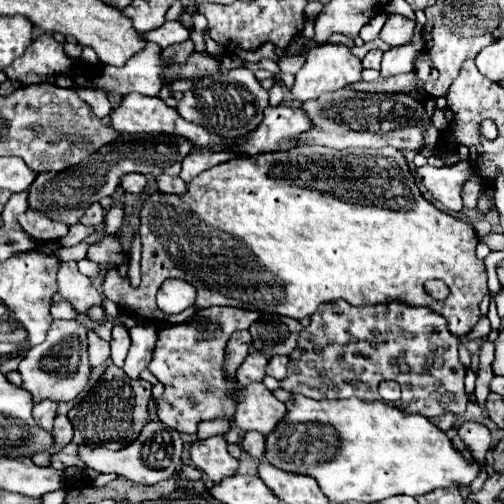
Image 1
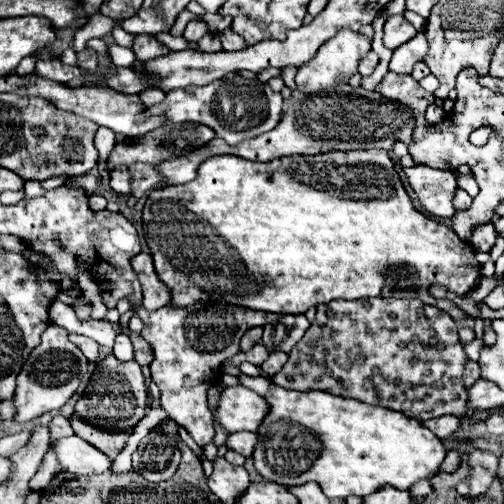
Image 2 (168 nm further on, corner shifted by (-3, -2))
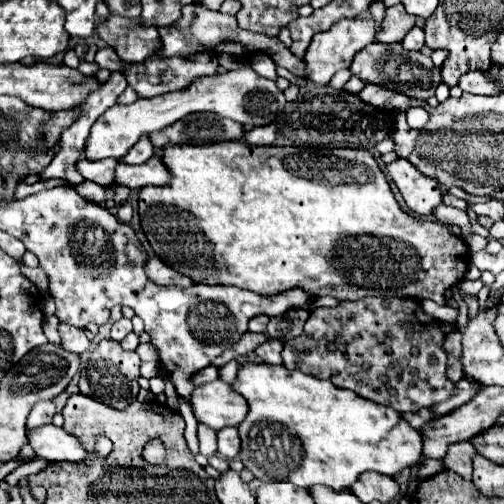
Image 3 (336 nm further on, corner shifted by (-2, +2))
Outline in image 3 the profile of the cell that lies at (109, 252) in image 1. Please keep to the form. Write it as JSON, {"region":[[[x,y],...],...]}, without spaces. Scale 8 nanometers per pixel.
{"region":[[[151,258],[147,262],[145,272],[159,286],[191,286],[193,284],[193,280],[189,280],[189,276],[173,272],[173,268],[169,268],[167,264],[163,264],[159,258]]]}

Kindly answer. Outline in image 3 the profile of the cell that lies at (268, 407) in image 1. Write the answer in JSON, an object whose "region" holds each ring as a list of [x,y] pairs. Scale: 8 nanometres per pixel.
{"region":[[[221,380],[195,386],[191,392],[191,406],[197,422],[213,430],[239,426],[247,414],[247,400],[237,392],[231,392],[231,386]]]}

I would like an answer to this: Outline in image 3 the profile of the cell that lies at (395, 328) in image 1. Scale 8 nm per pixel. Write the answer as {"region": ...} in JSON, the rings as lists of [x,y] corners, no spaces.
{"region":[[[363,298],[363,300],[355,300],[355,302],[341,302],[339,306],[335,308],[315,308],[305,324],[305,330],[301,336],[297,336],[295,340],[289,340],[283,348],[283,364],[291,370],[301,370],[305,374],[311,374],[315,378],[327,378],[331,380],[335,386],[339,388],[347,388],[347,390],[353,390],[357,392],[359,396],[367,398],[367,400],[373,400],[377,404],[383,404],[383,406],[389,406],[389,408],[395,408],[397,412],[405,414],[405,412],[415,412],[415,410],[421,410],[421,408],[429,408],[431,404],[437,404],[437,402],[443,402],[451,396],[453,392],[453,382],[447,380],[445,376],[445,366],[447,366],[447,354],[443,352],[441,344],[443,344],[443,332],[439,328],[439,322],[431,316],[427,316],[419,306],[415,310],[407,308],[407,302],[409,298]]]}

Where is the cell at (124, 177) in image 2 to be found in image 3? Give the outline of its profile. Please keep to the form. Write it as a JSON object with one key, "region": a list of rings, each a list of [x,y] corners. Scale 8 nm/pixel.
{"region":[[[103,158],[103,160],[97,160],[97,162],[79,160],[75,166],[77,166],[77,172],[79,172],[85,180],[91,180],[91,182],[101,184],[101,186],[109,186],[109,184],[113,182],[115,164],[117,164],[117,160]]]}

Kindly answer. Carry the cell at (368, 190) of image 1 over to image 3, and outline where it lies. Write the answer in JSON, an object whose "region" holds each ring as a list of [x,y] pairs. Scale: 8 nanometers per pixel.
{"region":[[[221,142],[209,146],[193,144],[167,144],[161,150],[161,160],[171,174],[171,184],[165,186],[145,186],[139,192],[139,216],[141,226],[151,242],[155,254],[173,270],[189,276],[197,284],[219,284],[219,286],[237,286],[259,294],[279,294],[291,288],[303,288],[315,296],[335,296],[339,300],[361,300],[367,296],[399,296],[399,298],[429,298],[437,304],[445,304],[445,290],[459,284],[465,278],[469,268],[467,244],[453,236],[449,228],[433,220],[419,220],[405,214],[381,168],[367,150],[353,148],[313,148],[313,146],[249,146],[247,142]]]}

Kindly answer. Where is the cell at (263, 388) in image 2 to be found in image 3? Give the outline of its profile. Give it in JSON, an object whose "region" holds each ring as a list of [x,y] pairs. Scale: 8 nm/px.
{"region":[[[237,360],[227,362],[225,366],[219,368],[219,380],[227,382],[227,384],[233,384],[235,378],[237,378],[237,370],[239,370],[239,362],[237,362]]]}

